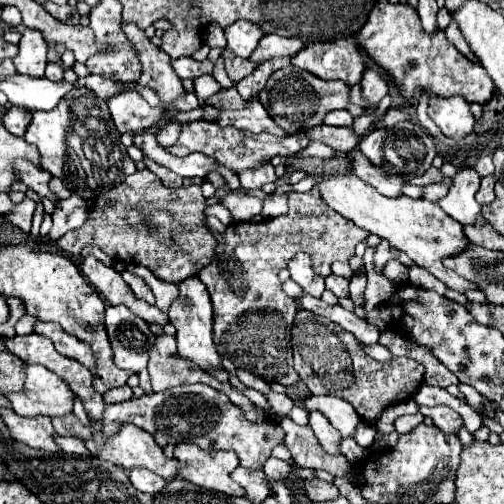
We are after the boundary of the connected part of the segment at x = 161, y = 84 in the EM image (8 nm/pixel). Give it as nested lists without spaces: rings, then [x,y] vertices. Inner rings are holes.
[[[123,23],[123,33],[135,47],[135,53],[139,55],[143,73],[139,83],[155,89],[165,103],[171,103],[179,95],[185,93],[181,79],[171,67],[171,57],[163,53],[157,45],[149,41],[145,31],[135,27],[135,23]]]

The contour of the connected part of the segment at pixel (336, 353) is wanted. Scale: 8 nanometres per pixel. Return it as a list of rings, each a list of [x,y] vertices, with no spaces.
[[[299,311],[295,315],[293,329],[291,329],[291,347],[293,347],[293,357],[295,357],[295,371],[299,373],[301,381],[307,385],[307,389],[313,395],[335,395],[335,397],[347,399],[355,407],[355,411],[359,413],[359,417],[363,421],[375,421],[375,419],[379,419],[383,409],[387,409],[389,405],[411,399],[413,393],[423,383],[425,369],[415,359],[411,359],[411,357],[393,357],[391,361],[379,363],[379,361],[375,361],[375,359],[371,359],[369,355],[363,353],[359,341],[351,333],[343,331],[333,321],[329,321],[325,317],[319,317],[315,313],[309,313],[309,311]]]

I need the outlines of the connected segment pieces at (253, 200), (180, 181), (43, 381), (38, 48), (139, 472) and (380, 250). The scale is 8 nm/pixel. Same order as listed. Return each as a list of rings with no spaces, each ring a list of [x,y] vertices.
[[[227,193],[223,199],[217,199],[215,195],[207,199],[207,207],[221,203],[231,211],[231,219],[233,221],[251,221],[251,217],[261,213],[263,207],[263,199],[259,197],[251,197],[251,195],[235,195],[235,193]]]
[[[143,157],[143,163],[145,163],[145,167],[149,169],[149,171],[153,171],[167,187],[185,187],[185,179],[183,177],[179,177],[179,175],[175,175],[175,173],[171,173],[171,171],[167,171],[165,167],[161,167],[161,165],[157,165],[155,161],[151,161],[151,159],[147,159],[147,157]]]
[[[27,365],[25,375],[25,391],[7,393],[15,413],[21,417],[61,417],[73,411],[75,395],[53,371],[41,365]]]
[[[23,29],[21,43],[19,43],[19,55],[13,59],[17,73],[29,75],[29,77],[45,77],[45,65],[47,65],[47,43],[39,31]]]
[[[143,467],[131,469],[129,479],[131,479],[133,487],[137,487],[141,493],[149,493],[149,495],[157,495],[165,487],[165,481],[159,475],[155,475]]]
[[[381,240],[379,246],[376,249],[374,255],[374,269],[377,273],[380,273],[385,264],[395,257],[396,252],[391,250],[391,246],[385,240]]]

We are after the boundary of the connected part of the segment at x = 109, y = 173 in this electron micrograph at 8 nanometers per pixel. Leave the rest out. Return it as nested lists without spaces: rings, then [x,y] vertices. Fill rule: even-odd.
[[[73,89],[53,111],[33,111],[25,141],[39,149],[39,165],[59,177],[75,195],[97,197],[107,191],[107,187],[123,183],[127,175],[137,171],[133,159],[127,155],[127,147],[121,143],[119,131],[115,131],[111,123],[107,101],[89,89]],[[83,117],[91,119],[89,127],[85,127]]]

